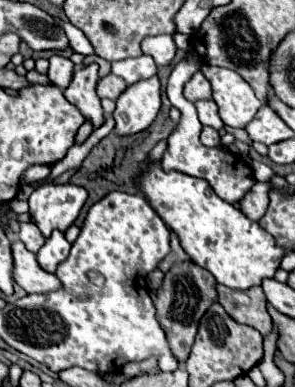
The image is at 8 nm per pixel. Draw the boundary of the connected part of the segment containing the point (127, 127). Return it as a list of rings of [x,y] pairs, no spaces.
[[[158,75],[128,85],[116,99],[116,127],[118,135],[134,135],[156,119],[160,111],[160,79]]]

